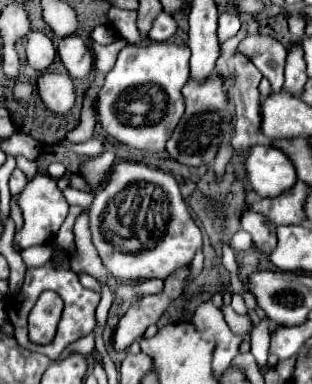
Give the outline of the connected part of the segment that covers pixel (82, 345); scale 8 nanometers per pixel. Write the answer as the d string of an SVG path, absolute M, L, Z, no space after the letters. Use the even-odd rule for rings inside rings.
M91 332L91 334L85 336L85 338L79 338L79 340L73 342L71 346L67 346L67 350L61 354L61 358L65 358L65 356L71 354L71 352L79 352L79 354L83 354L83 356L89 356L93 350L95 350L95 332Z

